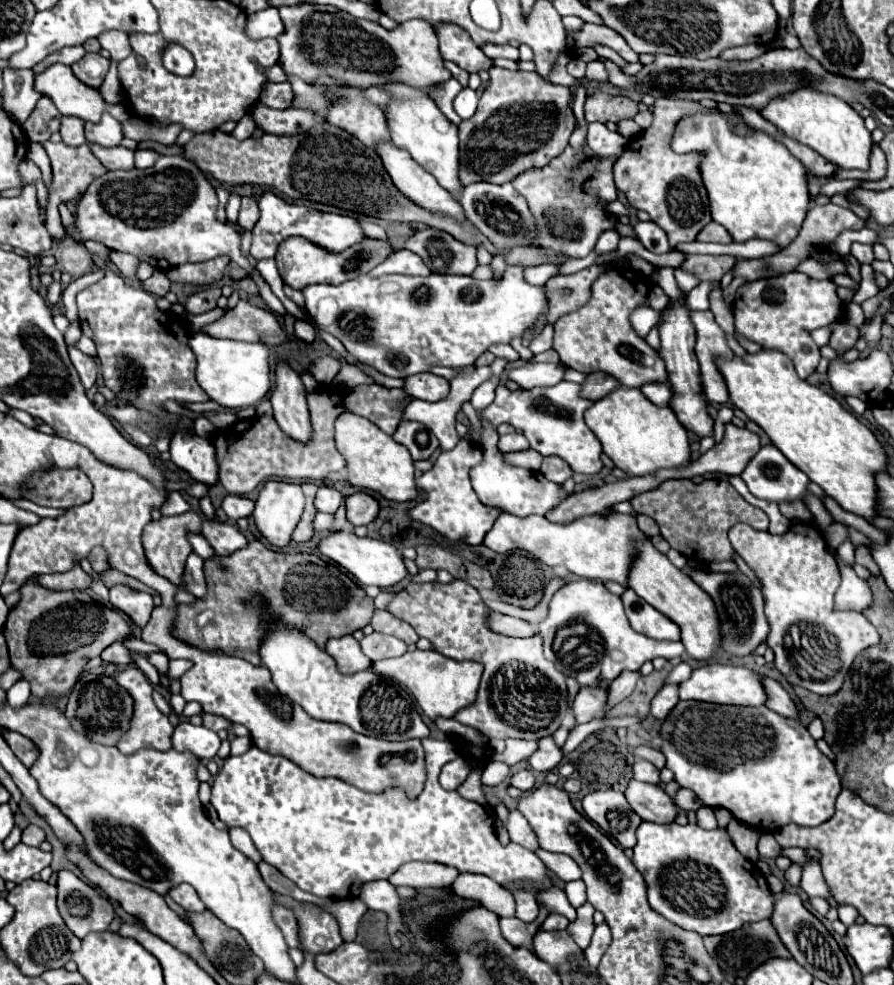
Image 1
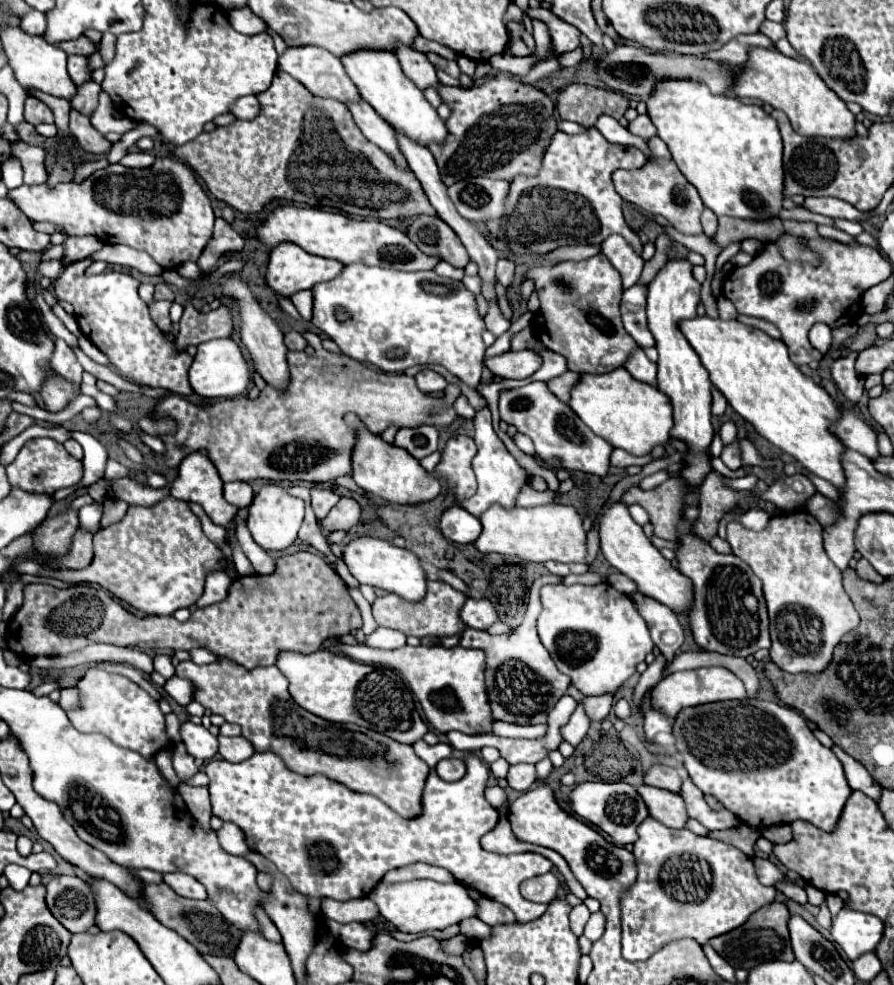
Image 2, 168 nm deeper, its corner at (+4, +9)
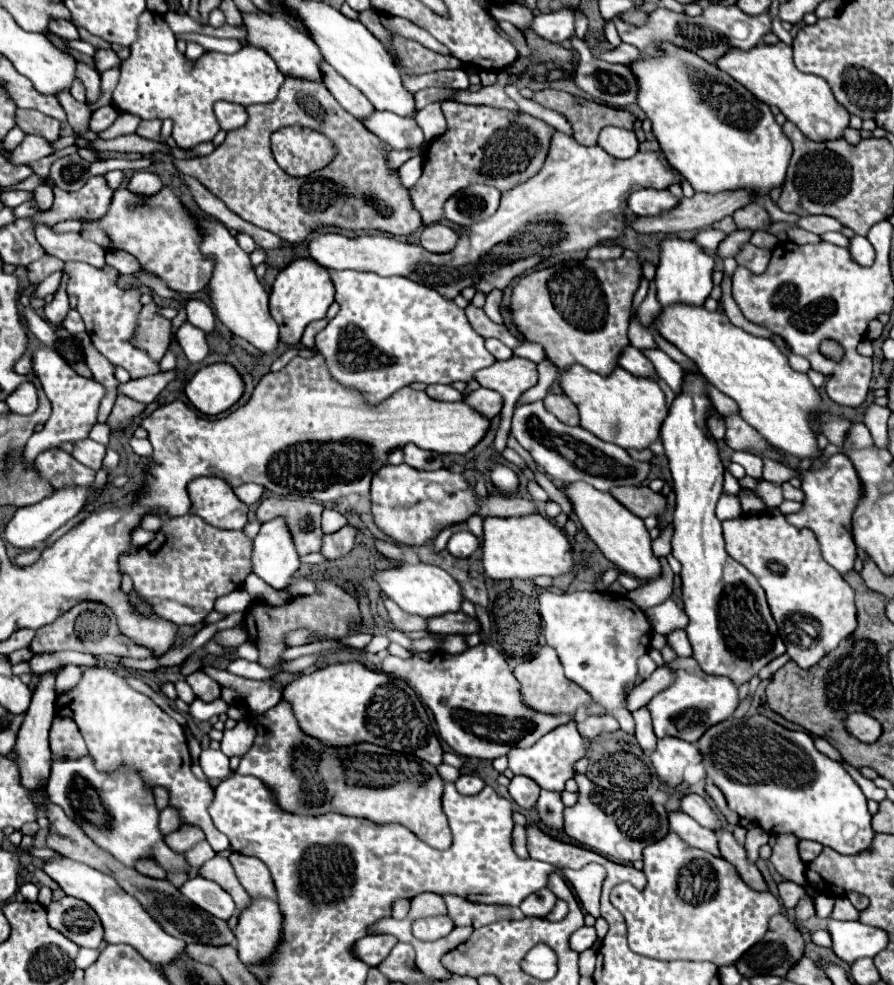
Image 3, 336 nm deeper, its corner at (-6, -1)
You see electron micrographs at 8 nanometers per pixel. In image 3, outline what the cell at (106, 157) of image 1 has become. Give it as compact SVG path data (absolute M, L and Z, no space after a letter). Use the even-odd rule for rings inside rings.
M60 92L58 100L64 106L64 110L68 114L68 124L74 128L74 132L78 136L86 134L90 130L88 124L90 124L90 116L92 116L92 110L88 108L88 104L74 100L70 92Z

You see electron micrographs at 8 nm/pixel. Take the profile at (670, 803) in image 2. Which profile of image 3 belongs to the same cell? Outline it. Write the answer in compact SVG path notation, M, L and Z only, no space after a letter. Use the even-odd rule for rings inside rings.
M680 810L670 812L668 822L670 822L670 830L676 832L688 846L706 850L706 852L710 852L714 856L720 856L716 832L712 832L710 828L700 826L696 820L692 820L688 814L684 814Z

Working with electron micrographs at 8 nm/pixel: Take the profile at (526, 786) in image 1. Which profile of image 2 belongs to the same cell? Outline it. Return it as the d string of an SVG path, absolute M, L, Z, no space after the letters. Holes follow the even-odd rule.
M514 764L514 766L510 766L506 780L512 790L528 792L532 788L532 784L538 780L536 768L534 768L534 764Z

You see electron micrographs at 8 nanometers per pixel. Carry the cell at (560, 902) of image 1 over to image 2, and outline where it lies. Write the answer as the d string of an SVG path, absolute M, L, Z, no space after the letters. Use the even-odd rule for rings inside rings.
M584 904L572 908L572 912L570 912L570 930L576 936L582 936L582 930L584 930L584 926L588 922L588 916L590 916L590 912L588 912L588 908Z

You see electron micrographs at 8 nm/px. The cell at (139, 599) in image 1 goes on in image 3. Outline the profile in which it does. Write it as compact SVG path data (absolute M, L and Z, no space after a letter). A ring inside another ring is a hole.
M164 512L156 514L162 522L160 530L156 532L154 540L140 548L130 548L124 552L118 560L120 574L128 574L134 584L134 592L138 598L148 602L164 620L170 620L174 624L200 624L208 612L212 612L216 598L230 594L232 590L238 590L244 578L252 570L252 540L246 538L242 530L222 530L212 528L210 524L204 524L198 516L186 514L186 516L168 516Z

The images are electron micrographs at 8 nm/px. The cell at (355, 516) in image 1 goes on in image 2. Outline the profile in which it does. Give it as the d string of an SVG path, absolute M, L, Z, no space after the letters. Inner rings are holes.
M340 498L340 502L330 510L330 514L322 520L322 528L326 532L350 530L360 520L360 506L352 498Z

